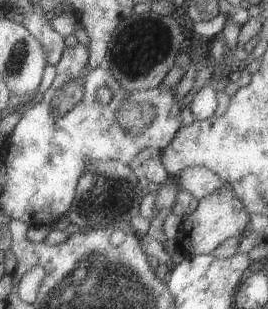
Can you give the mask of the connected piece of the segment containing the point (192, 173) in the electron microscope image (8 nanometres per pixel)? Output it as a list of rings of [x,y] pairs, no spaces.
[[[202,166],[181,169],[173,178],[176,179],[180,189],[185,189],[197,200],[206,197],[223,184],[214,172]]]

